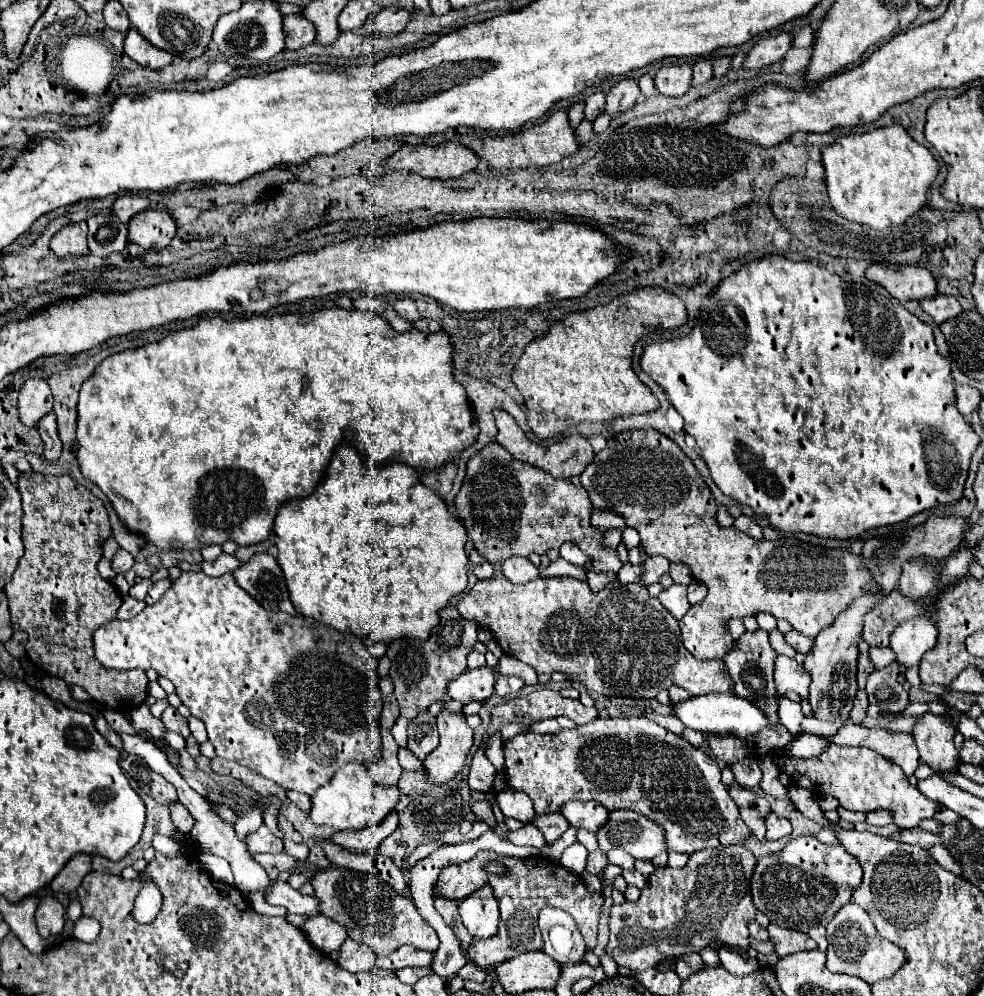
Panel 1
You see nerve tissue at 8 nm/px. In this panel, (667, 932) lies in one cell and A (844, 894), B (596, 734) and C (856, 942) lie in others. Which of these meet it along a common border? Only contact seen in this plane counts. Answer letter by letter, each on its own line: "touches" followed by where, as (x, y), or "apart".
A: touches (750, 888)
B: touches (714, 849)
C: apart

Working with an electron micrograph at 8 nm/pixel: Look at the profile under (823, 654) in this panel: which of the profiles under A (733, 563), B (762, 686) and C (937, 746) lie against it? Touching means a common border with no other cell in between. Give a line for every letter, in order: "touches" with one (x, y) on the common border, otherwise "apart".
A: touches (844, 610)
B: apart
C: apart

